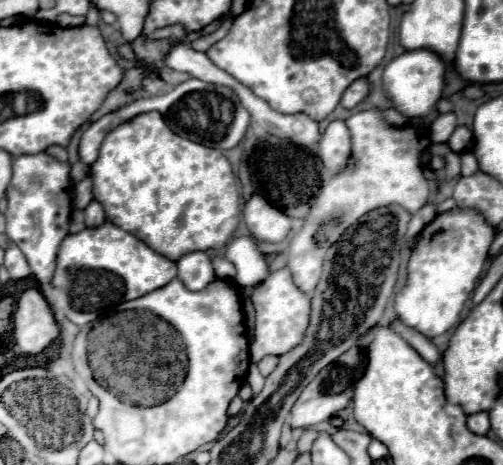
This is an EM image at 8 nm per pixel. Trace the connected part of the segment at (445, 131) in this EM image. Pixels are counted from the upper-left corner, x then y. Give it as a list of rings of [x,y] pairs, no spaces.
[[[454,112],[440,114],[429,128],[431,141],[433,143],[447,142],[456,126],[457,119]]]

